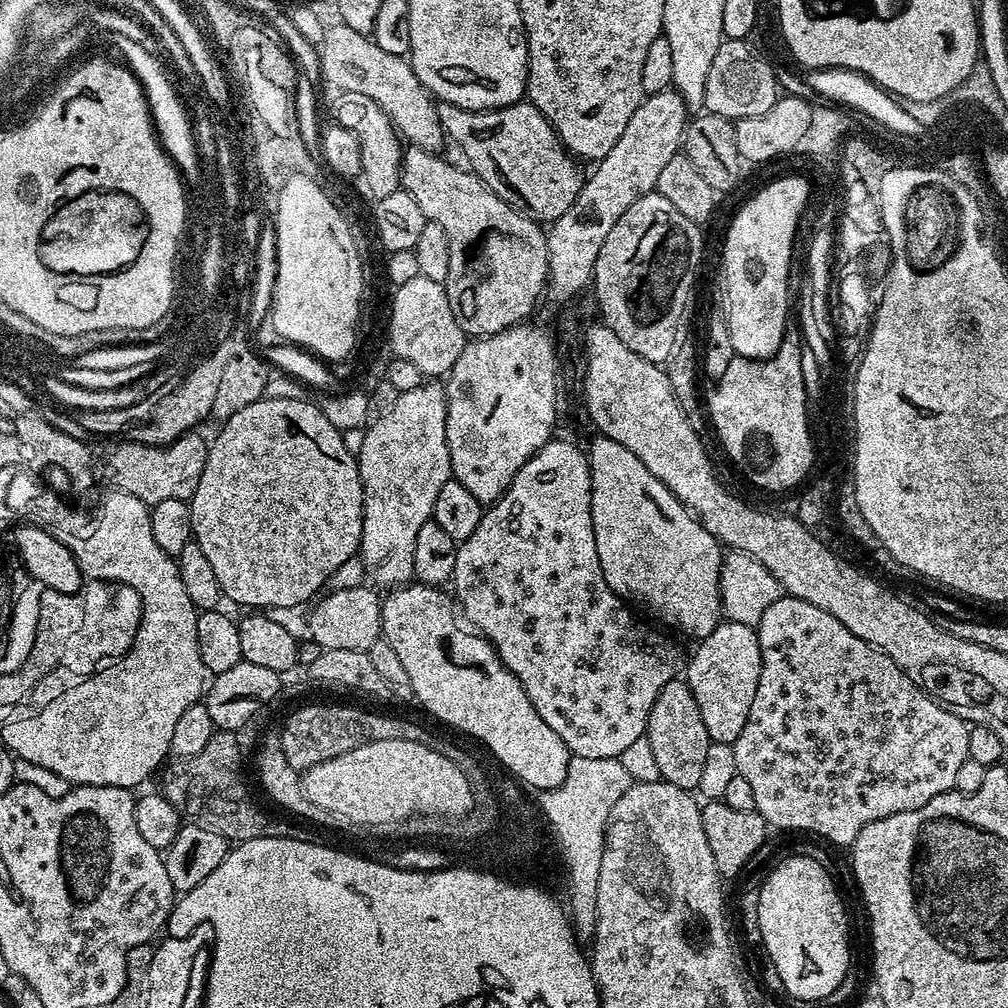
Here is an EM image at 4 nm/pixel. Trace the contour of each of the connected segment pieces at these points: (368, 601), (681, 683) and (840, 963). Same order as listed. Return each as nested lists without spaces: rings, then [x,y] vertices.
[[[361,586],[354,589],[332,590],[324,594],[326,596],[321,595],[311,605],[312,612],[307,613],[311,639],[318,642],[321,649],[368,652],[370,646],[374,646],[374,642],[378,642],[382,638],[380,630],[382,600],[379,595],[376,597],[375,591],[377,592],[375,587]]]
[[[683,679],[671,680],[666,686],[662,686],[658,696],[654,698],[646,735],[650,742],[650,751],[658,762],[660,779],[685,790],[699,789],[710,741],[698,702]]]
[[[788,856],[781,864],[776,864],[772,868],[772,873],[767,877],[763,877],[760,886],[760,897],[758,898],[758,926],[760,927],[760,944],[762,948],[768,951],[766,955],[767,962],[773,963],[777,967],[779,977],[785,986],[785,993],[792,995],[796,1000],[821,1000],[827,1001],[830,994],[834,994],[834,990],[838,990],[838,986],[850,974],[848,968],[848,916],[844,913],[844,904],[840,901],[840,892],[836,889],[836,884],[832,881],[832,876],[815,860],[812,856]]]

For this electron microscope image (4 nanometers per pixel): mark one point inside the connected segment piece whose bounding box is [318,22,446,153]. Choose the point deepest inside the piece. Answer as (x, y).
(350, 59)

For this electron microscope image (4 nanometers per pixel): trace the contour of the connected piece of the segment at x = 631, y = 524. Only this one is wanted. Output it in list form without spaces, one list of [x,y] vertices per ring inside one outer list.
[[[597,435],[595,439],[592,449],[589,447],[586,452],[592,475],[590,506],[594,542],[598,546],[598,562],[610,590],[614,590],[614,594],[625,602],[645,604],[658,619],[681,628],[688,636],[708,636],[722,620],[720,541],[700,525],[682,501],[661,480],[654,478],[654,474],[650,474],[650,470],[646,470],[646,466],[642,466],[642,462],[638,462],[638,458],[630,454],[630,450],[626,450],[626,446],[602,435]]]

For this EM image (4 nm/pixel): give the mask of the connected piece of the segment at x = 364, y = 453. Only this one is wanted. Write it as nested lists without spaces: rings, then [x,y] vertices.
[[[425,382],[414,390],[399,393],[395,399],[389,412],[382,413],[377,420],[375,417],[364,428],[356,461],[364,491],[364,521],[358,555],[364,563],[367,579],[381,589],[384,587],[384,590],[403,586],[413,579],[414,542],[418,538],[418,530],[422,530],[424,523],[432,519],[434,502],[438,502],[438,490],[442,490],[446,481],[453,479],[450,450],[446,442],[448,398],[445,385]]]

